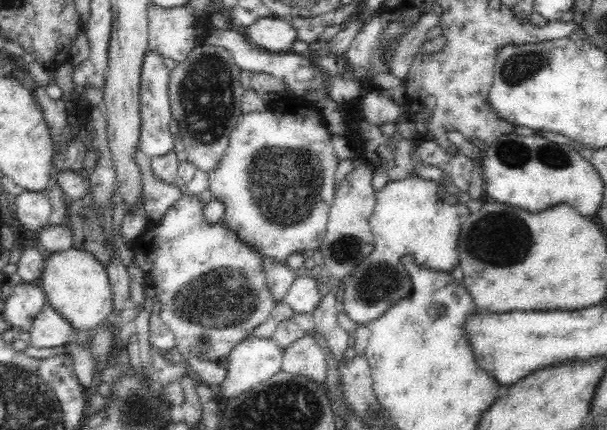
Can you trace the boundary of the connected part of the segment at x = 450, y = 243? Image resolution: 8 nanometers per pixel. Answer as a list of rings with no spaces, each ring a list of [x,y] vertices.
[[[417,175],[403,180],[387,181],[387,184],[376,192],[376,203],[370,216],[370,229],[375,237],[374,249],[348,277],[342,280],[345,287],[344,310],[353,322],[369,324],[375,318],[379,318],[391,304],[412,293],[411,280],[399,262],[401,256],[413,254],[417,264],[441,272],[450,272],[458,262],[458,236],[470,212],[466,203],[444,202],[438,195],[438,185],[433,179],[425,179]]]

